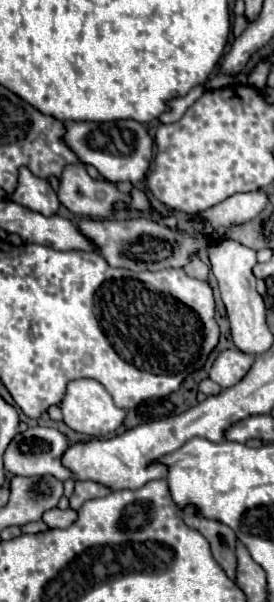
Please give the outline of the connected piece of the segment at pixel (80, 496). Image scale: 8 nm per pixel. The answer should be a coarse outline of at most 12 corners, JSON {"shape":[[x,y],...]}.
{"shape":[[76,480],[70,508],[78,510],[92,498],[108,496],[112,488],[92,480]]}

